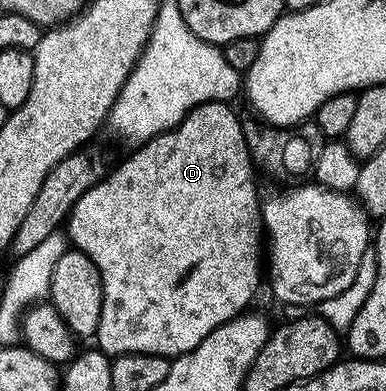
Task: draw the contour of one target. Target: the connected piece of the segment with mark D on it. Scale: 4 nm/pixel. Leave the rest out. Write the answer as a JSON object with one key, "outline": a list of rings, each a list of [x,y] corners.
{"outline":[[[204,103],[199,105],[179,126],[165,131],[155,138],[136,148],[134,155],[129,155],[117,168],[110,170],[105,178],[97,183],[83,197],[67,216],[67,239],[76,250],[87,253],[87,257],[97,267],[101,275],[103,289],[103,305],[95,336],[96,346],[110,357],[130,355],[131,353],[147,353],[148,355],[164,355],[176,357],[186,355],[207,333],[219,329],[227,321],[237,318],[246,310],[245,307],[253,299],[257,291],[257,282],[263,279],[263,203],[257,200],[257,183],[253,180],[255,168],[253,158],[249,156],[247,141],[243,137],[241,119],[232,111],[229,103]]]}

